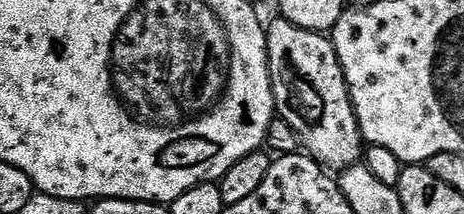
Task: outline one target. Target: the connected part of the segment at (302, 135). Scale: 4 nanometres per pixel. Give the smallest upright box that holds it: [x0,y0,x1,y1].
[266,16,364,171]

